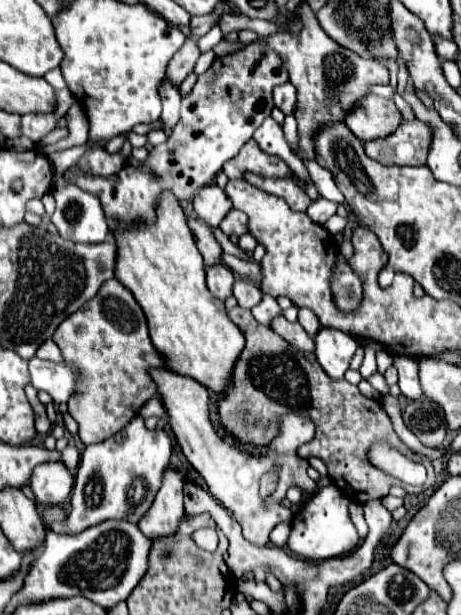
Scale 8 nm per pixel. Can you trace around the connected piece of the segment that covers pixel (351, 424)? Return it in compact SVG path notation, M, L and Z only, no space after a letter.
M235 306L233 310L229 310L229 318L241 328L245 336L245 348L235 362L231 382L217 402L219 422L233 438L241 440L243 446L257 446L267 438L273 440L279 434L281 416L295 412L307 416L315 424L315 438L309 444L299 446L299 456L321 458L327 466L329 476L333 478L337 488L347 492L345 496L349 496L349 500L365 504L369 500L387 496L391 486L401 486L409 494L419 494L435 486L431 460L425 462L425 466L429 468L429 484L425 484L425 488L409 486L369 462L367 452L375 442L389 442L395 450L409 456L411 460L421 460L419 454L407 450L407 446L397 438L387 412L377 400L365 398L359 388L349 384L347 380L331 380L329 376L325 376L313 352L299 350L269 326L259 324L253 318L251 310Z

